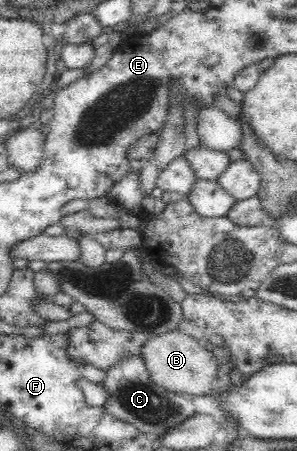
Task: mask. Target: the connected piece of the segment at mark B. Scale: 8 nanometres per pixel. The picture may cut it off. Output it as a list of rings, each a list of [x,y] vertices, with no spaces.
[[[177,331],[150,336],[142,348],[140,356],[150,373],[150,378],[159,387],[180,395],[211,395],[213,379],[217,371],[217,361],[211,351],[207,351],[203,342]]]

